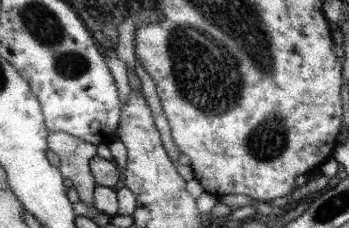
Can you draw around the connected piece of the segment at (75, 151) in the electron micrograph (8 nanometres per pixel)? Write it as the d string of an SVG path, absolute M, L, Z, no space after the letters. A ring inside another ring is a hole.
M55 131L48 132L47 147L59 158L57 169L77 192L78 201L87 206L93 206L93 190L96 183L88 163L89 159L96 155L96 145L63 131Z

